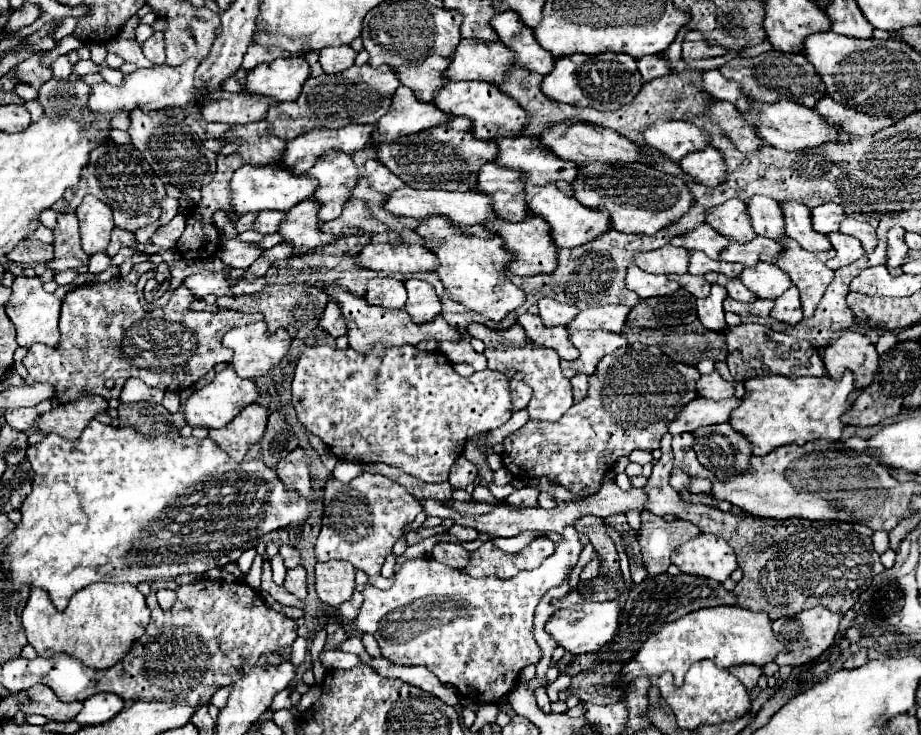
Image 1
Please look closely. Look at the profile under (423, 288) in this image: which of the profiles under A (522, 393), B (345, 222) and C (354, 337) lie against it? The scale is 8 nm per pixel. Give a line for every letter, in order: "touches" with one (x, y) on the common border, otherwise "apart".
A: apart
B: apart
C: touches (421, 321)

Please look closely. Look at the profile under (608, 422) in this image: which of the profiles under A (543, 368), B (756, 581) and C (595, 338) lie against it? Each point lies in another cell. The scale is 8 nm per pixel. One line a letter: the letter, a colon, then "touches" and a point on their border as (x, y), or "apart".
A: touches (553, 421)
B: touches (661, 439)
C: touches (604, 356)

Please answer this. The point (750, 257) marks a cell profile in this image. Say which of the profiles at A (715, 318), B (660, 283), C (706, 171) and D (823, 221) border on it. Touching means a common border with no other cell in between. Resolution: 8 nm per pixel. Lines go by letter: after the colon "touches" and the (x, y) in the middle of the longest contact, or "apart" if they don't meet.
A: apart
B: apart
C: apart
D: apart

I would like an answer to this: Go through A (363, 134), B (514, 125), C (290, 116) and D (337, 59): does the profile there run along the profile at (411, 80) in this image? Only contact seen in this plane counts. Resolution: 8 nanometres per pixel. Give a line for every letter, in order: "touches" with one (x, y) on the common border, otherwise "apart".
A: apart
B: touches (438, 90)
C: touches (397, 76)
D: apart

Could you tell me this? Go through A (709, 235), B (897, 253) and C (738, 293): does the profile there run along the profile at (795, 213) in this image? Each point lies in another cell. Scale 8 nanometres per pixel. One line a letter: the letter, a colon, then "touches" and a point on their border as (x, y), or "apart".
A: apart
B: apart
C: apart

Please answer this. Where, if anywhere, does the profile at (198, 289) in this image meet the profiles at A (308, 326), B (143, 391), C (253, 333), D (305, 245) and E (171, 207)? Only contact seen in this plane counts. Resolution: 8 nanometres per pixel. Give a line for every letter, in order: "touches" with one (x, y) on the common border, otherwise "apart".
A: touches (226, 296)
B: apart
C: apart
D: apart
E: apart

